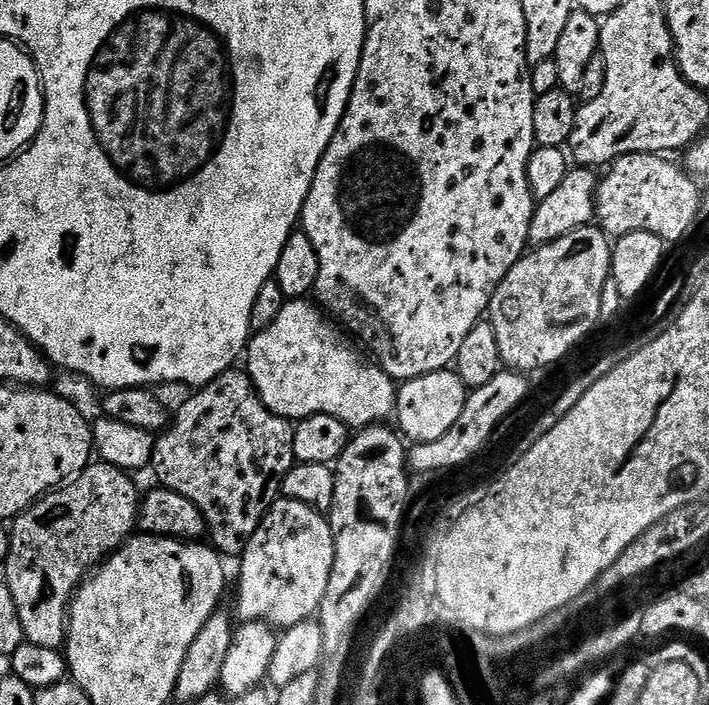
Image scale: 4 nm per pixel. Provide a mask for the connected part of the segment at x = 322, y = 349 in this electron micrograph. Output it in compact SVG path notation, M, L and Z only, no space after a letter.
M288 302L265 332L257 331L251 337L246 349L246 371L252 377L264 405L274 415L283 416L292 422L299 422L305 416L333 416L352 430L371 428L387 421L384 419L397 411L398 388L395 383L392 385L393 377L383 372L371 359L363 360L319 307L303 308L300 304L303 303Z

